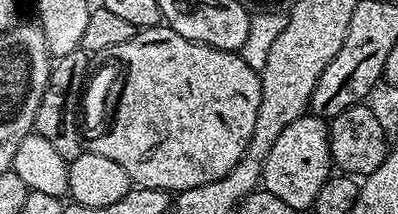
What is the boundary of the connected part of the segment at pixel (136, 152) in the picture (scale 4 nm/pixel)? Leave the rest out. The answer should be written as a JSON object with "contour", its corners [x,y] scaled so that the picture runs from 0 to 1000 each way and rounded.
{"contour":[[[405,107],[382,136],[354,136],[334,168],[339,192],[367,192],[367,341],[372,341],[372,650],[322,650],[317,687],[246,687],[246,724],[266,743],[286,743],[296,780],[317,799],[324,850],[354,883],[420,883],[425,893],[460,893],[495,883],[503,864],[525,864],[568,822],[588,776],[616,729],[623,654],[643,589],[643,505],[653,491],[653,360],[646,327],[633,322],[608,271],[601,243],[530,229],[495,192],[467,182],[447,164],[447,145],[425,136],[420,112]]]}

